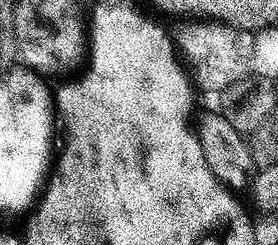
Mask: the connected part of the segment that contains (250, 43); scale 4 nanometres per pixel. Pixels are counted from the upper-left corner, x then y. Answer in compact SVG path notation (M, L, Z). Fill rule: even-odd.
M196 19L184 23L178 33L178 49L194 78L208 93L220 95L253 72L255 36L249 30L235 29L221 21Z

